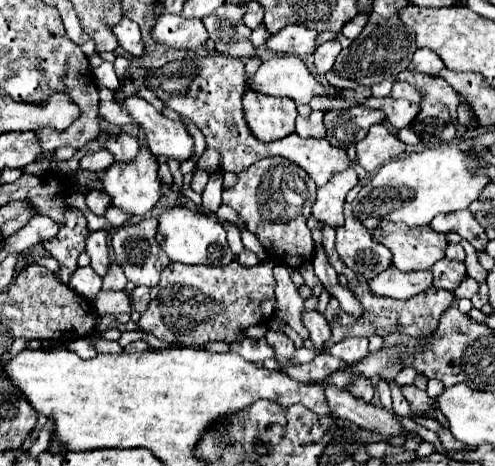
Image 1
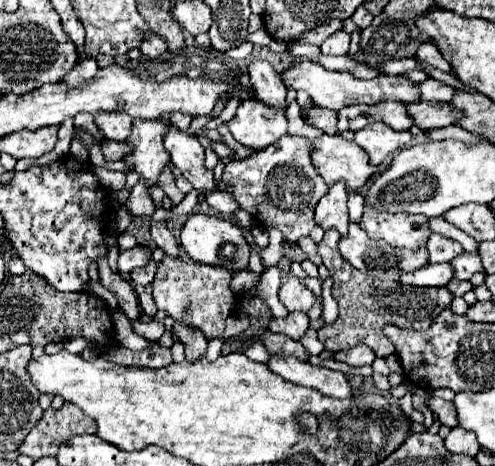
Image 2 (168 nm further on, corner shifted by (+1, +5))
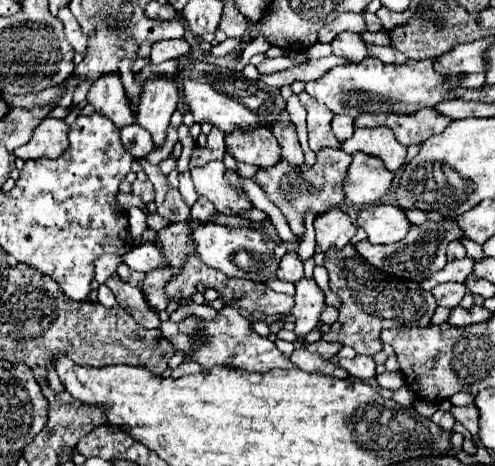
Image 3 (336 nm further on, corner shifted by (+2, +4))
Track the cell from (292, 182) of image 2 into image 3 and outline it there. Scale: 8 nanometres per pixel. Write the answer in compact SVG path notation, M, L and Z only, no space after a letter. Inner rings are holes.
M326 148L326 150L316 152L316 164L312 164L312 166L302 164L302 166L298 166L298 170L294 170L294 166L286 166L286 162L280 160L274 166L270 166L270 170L258 170L252 180L268 194L270 202L280 208L280 212L284 214L284 218L290 224L290 230L298 238L302 238L306 232L306 226L304 226L306 212L312 212L314 216L318 216L318 214L332 210L334 206L338 206L344 200L342 180L346 176L350 162L352 162L350 154L346 154L342 148L338 148L338 150Z

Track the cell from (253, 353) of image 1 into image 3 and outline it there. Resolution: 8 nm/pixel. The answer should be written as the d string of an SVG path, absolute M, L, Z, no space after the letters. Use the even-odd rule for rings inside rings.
M304 346L294 350L290 360L300 368L300 370L306 370L306 372L322 372L322 374L330 374L334 378L348 378L346 370L342 370L340 366L334 366L332 362L320 358L318 354L312 354L308 352Z

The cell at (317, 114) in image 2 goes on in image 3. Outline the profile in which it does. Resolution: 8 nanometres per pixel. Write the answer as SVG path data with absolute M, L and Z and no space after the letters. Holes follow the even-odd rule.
M334 116L332 120L332 130L334 130L334 136L344 142L346 138L350 138L350 134L354 134L354 126L352 126L352 118L346 118L346 116Z

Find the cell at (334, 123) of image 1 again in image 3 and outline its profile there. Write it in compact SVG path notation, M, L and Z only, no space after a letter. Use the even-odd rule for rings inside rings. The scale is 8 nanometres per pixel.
M426 108L418 110L418 114L360 114L354 120L354 128L388 126L402 144L418 144L432 134L442 132L450 122L448 116Z

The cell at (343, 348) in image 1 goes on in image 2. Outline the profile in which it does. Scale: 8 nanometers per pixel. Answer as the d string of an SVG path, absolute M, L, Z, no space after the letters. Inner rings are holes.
M357 345L355 349L335 353L335 359L341 361L341 363L347 363L351 367L363 367L363 365L373 363L375 353L371 353L371 347L367 347L367 345Z

